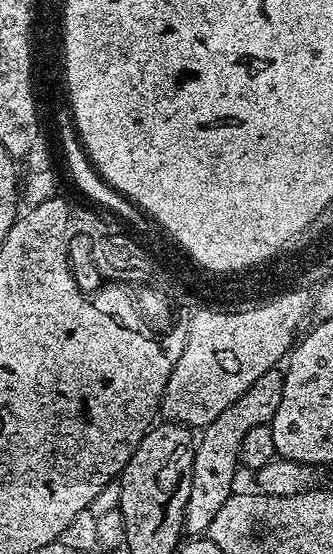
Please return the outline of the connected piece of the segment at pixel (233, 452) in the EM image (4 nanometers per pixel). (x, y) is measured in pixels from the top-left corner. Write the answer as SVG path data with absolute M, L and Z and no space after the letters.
M278 367L269 369L229 410L221 410L217 418L198 433L195 444L195 457L191 471L191 489L189 502L185 502L185 518L183 530L188 537L195 538L206 533L207 528L217 518L217 510L225 506L230 498L235 484L235 468L239 464L239 451L241 438L245 438L245 430L253 430L253 426L270 424L273 414L277 414L277 406L281 403L281 390L283 389L283 372Z

